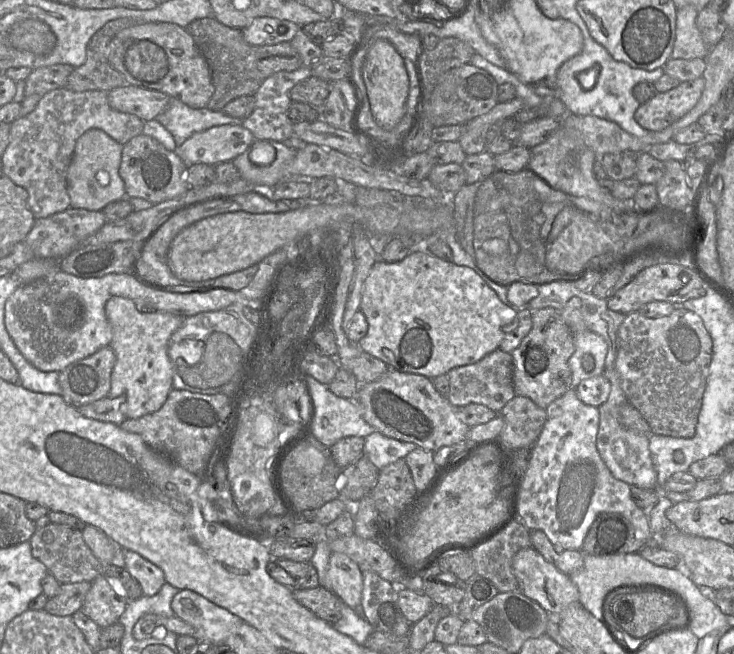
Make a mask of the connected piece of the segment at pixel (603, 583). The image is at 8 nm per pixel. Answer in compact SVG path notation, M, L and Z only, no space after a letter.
M639 552L609 554L595 556L584 554L583 567L571 575L568 575L575 584L579 592L579 603L589 611L596 619L603 622L603 602L606 595L616 587L643 585L645 588L650 585L658 585L667 588L671 586L681 586L688 590L690 595L696 595L696 590L700 589L692 579L676 568L662 567L643 558Z

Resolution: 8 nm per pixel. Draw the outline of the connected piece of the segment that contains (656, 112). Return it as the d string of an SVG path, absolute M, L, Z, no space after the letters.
M704 79L681 82L666 92L640 104L634 113L636 122L648 131L661 131L685 116L699 101Z

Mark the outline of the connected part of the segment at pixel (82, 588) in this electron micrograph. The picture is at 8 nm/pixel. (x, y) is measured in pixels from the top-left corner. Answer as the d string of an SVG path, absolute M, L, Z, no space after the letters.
M76 582L60 584L59 593L50 598L45 604L44 610L56 616L72 616L82 609L91 582Z

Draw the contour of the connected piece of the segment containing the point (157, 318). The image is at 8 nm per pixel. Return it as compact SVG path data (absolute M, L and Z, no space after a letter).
M119 296L111 297L106 302L105 314L113 332L110 347L116 356L108 397L124 398L121 411L127 419L138 419L158 411L174 389L168 344L186 317L150 309L141 310L139 304Z

